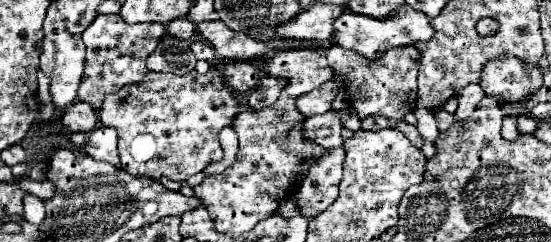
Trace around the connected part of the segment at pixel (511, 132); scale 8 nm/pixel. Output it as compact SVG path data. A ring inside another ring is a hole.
M506 116L506 118L504 118L502 138L506 138L506 140L516 140L516 138L520 138L520 132L518 132L518 120L516 120L516 116Z

